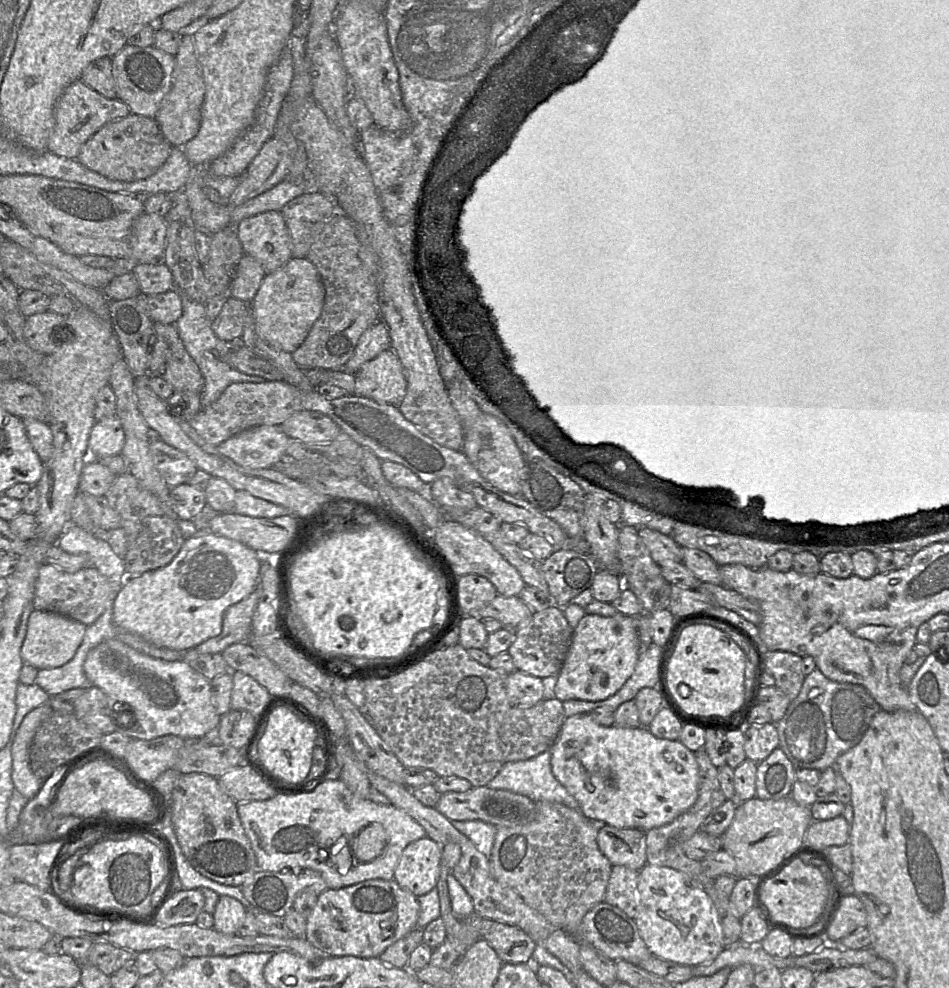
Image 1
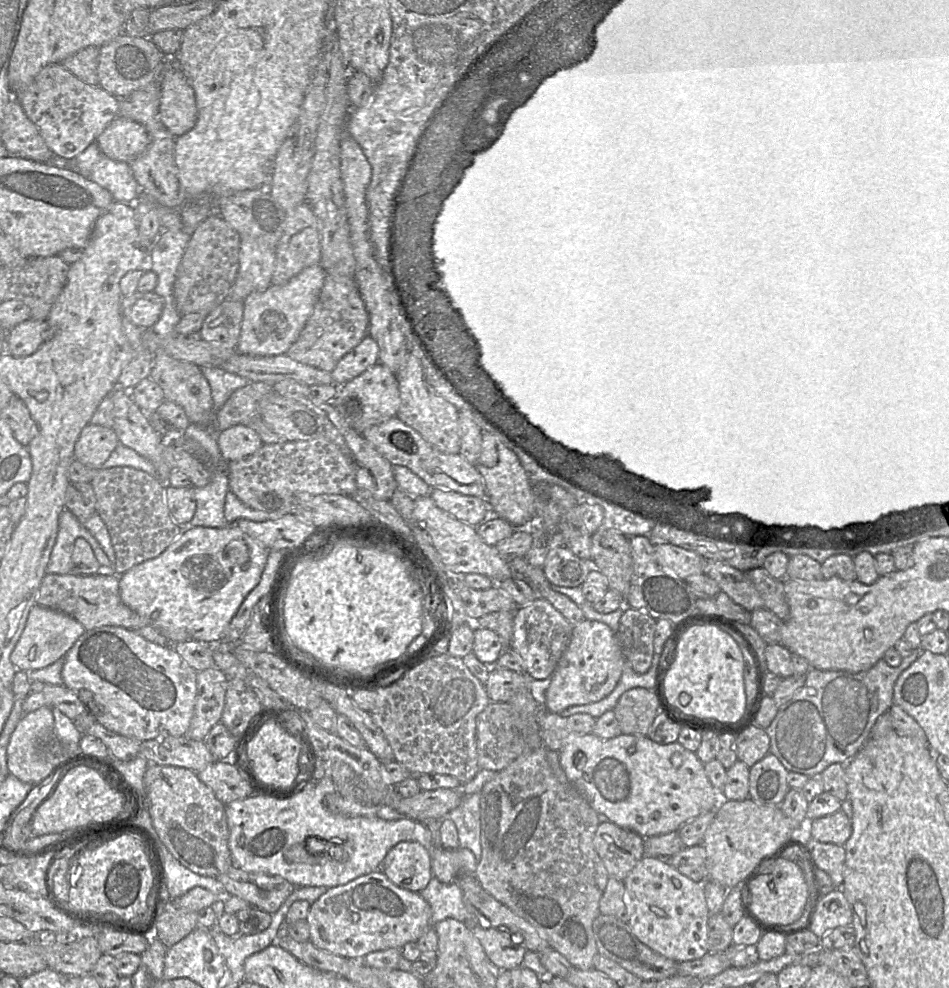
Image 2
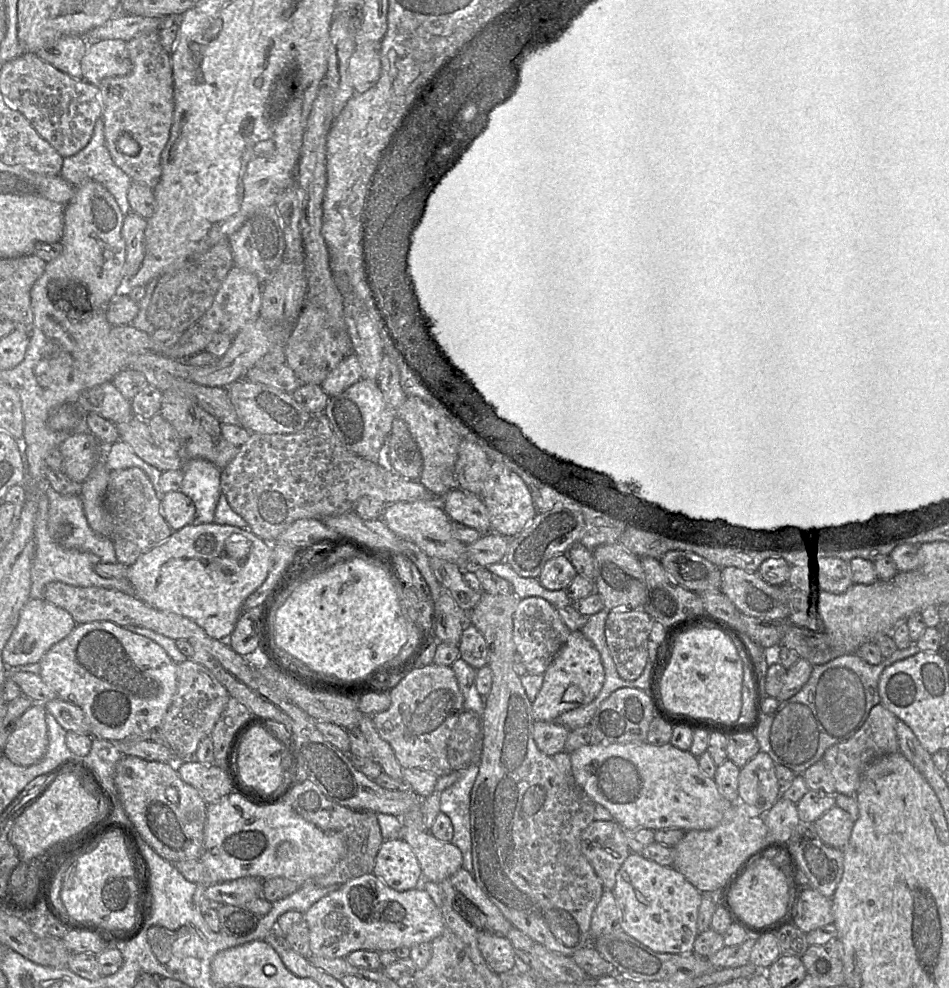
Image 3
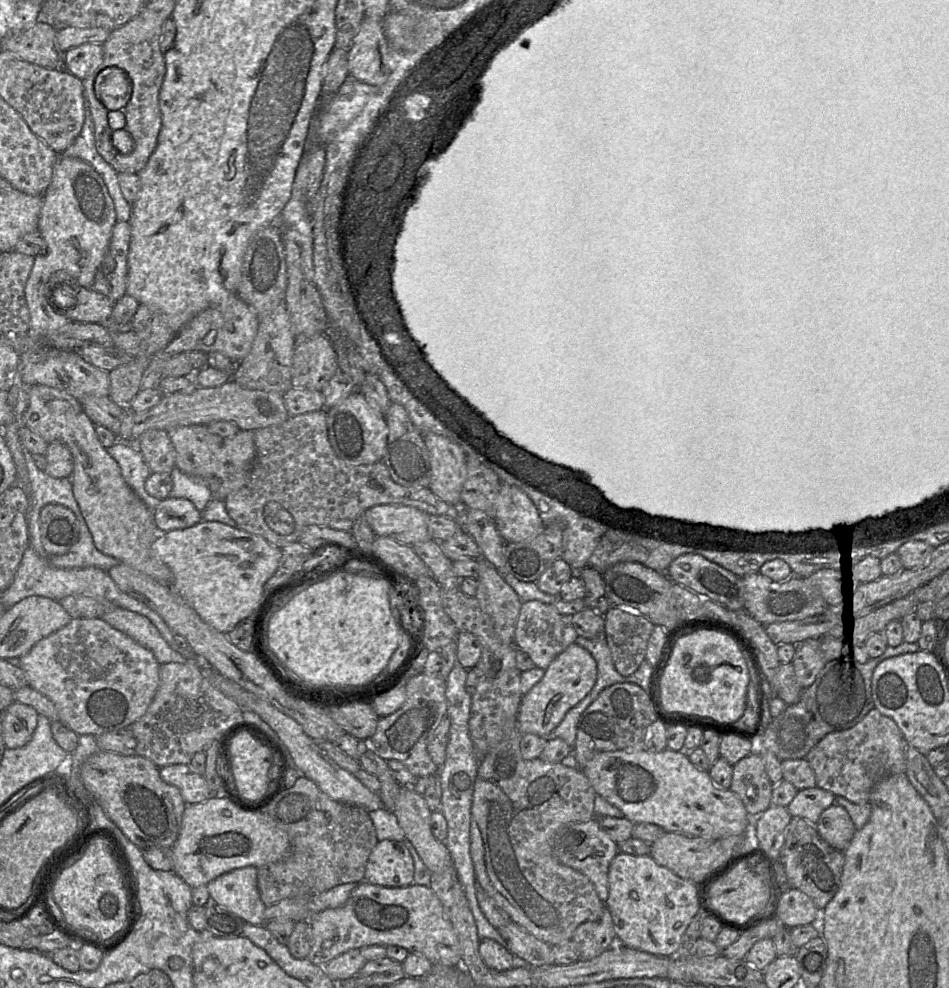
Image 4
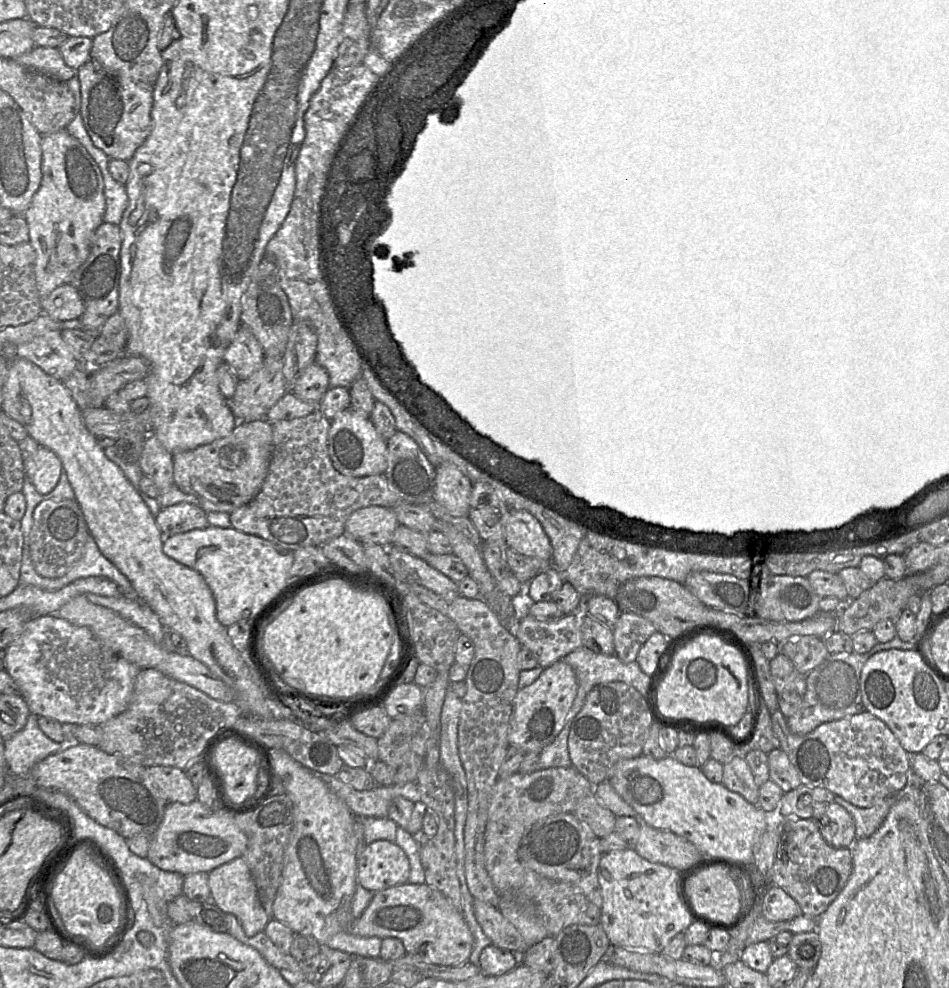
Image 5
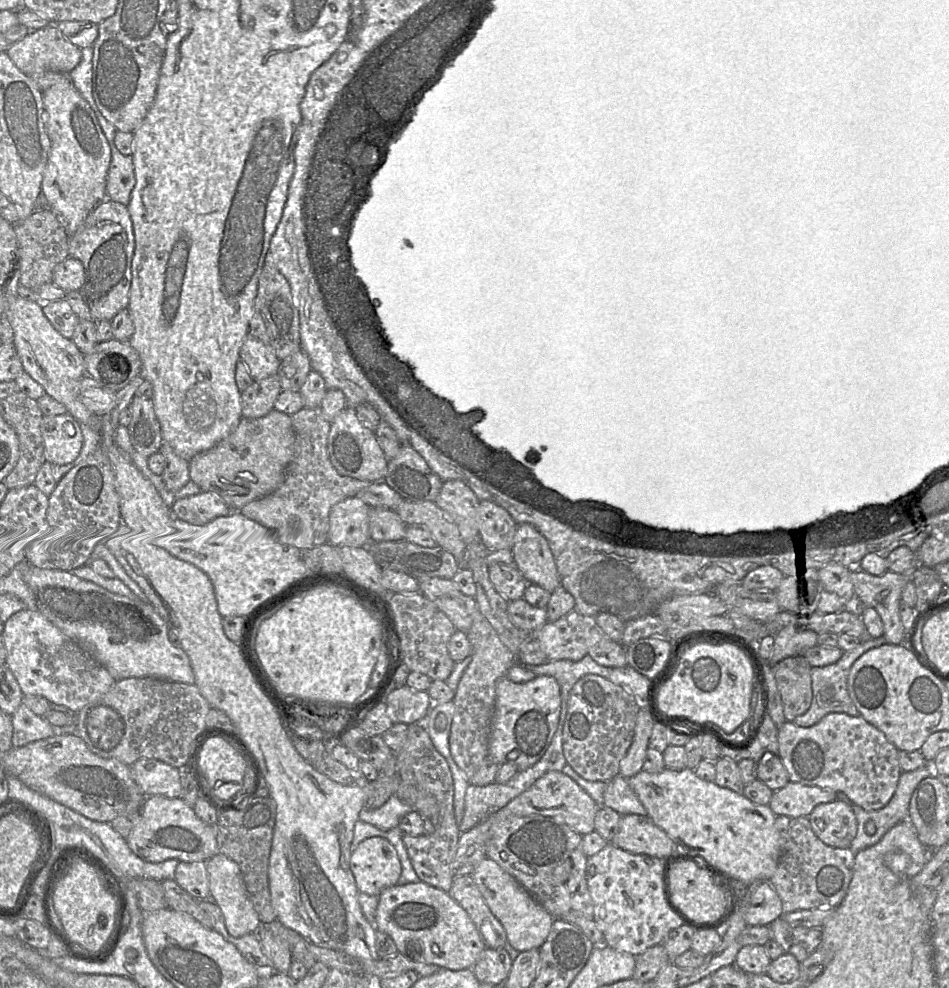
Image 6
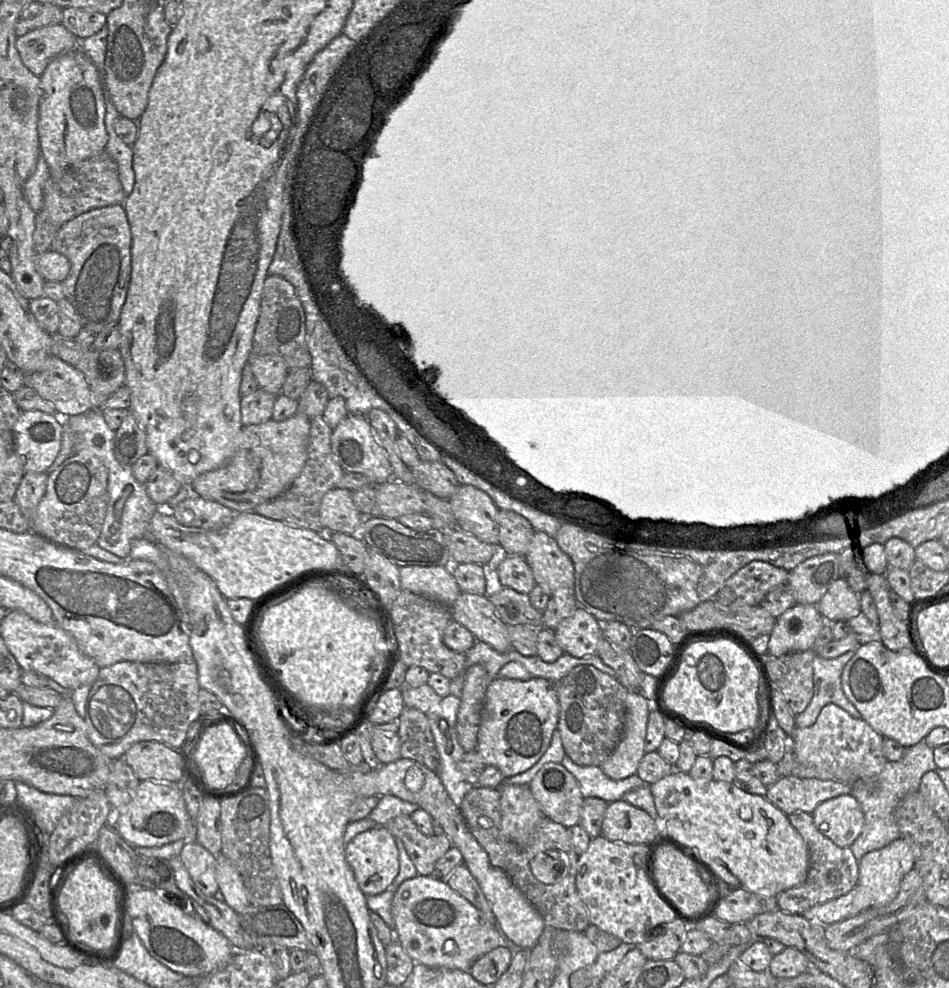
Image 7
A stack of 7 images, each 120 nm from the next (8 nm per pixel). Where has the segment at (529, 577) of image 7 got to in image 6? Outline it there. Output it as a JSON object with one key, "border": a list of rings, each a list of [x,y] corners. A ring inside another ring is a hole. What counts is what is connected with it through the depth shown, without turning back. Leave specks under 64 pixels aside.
{"border":[[[514,564],[489,565],[489,578],[495,590],[509,602],[524,598],[528,582]]]}

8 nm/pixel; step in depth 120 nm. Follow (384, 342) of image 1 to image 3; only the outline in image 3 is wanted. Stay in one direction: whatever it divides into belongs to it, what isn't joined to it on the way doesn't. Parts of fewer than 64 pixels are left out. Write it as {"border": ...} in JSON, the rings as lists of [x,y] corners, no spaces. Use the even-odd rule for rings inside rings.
{"border":[[[351,353],[326,377],[321,384],[323,391],[334,397],[363,379],[362,369],[357,356]]]}

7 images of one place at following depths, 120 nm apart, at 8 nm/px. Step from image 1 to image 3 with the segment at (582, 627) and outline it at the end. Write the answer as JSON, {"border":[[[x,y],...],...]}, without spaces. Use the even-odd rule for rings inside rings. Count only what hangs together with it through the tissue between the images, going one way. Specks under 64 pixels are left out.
{"border":[[[581,630],[572,631],[543,674],[543,685],[532,702],[535,721],[552,722],[562,713],[592,702],[603,687],[605,674],[600,654]]]}

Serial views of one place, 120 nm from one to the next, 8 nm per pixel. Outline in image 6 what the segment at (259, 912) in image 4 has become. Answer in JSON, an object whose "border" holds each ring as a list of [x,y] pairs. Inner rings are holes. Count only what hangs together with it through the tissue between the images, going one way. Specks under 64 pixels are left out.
{"border":[[[218,852],[206,861],[206,870],[209,877],[210,895],[221,909],[229,933],[234,937],[242,937],[257,932],[262,923],[249,898],[238,864]]]}

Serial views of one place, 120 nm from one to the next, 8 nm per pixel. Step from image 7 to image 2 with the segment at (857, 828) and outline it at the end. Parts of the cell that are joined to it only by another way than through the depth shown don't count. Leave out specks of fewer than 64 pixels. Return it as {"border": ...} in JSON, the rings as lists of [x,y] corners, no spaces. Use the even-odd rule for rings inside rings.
{"border":[[[838,810],[823,817],[808,820],[805,836],[836,845],[844,845],[852,834],[851,819]]]}

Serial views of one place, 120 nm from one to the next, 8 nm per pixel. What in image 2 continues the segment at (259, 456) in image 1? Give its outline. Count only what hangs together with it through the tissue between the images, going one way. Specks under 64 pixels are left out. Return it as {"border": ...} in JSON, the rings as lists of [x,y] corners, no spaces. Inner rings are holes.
{"border":[[[235,425],[217,433],[217,444],[222,458],[226,462],[231,462],[254,454],[263,442],[252,428]]]}

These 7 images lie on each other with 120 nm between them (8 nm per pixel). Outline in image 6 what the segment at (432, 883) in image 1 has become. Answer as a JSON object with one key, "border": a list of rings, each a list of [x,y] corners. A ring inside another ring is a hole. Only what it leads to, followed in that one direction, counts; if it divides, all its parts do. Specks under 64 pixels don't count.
{"border":[[[380,836],[369,837],[353,849],[350,868],[359,892],[371,896],[398,885],[402,870],[395,847]]]}

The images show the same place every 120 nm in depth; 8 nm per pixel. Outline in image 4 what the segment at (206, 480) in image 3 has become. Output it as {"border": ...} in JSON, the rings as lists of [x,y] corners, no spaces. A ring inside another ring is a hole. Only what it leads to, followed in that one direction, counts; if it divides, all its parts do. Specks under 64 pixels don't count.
{"border":[[[177,467],[172,469],[171,478],[173,487],[169,497],[186,498],[190,500],[200,512],[203,512],[212,500],[211,491],[206,482],[199,477],[183,473]]]}

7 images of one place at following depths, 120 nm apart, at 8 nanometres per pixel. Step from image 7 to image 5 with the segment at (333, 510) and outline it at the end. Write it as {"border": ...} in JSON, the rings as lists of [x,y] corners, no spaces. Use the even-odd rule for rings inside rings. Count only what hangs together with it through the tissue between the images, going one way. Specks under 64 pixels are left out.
{"border":[[[368,506],[354,511],[345,523],[345,534],[361,543],[391,545],[399,522],[391,508]]]}

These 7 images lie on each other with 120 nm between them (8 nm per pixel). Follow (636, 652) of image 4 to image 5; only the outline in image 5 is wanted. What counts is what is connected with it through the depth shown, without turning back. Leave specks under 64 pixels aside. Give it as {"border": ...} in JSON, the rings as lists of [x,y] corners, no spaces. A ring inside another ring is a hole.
{"border":[[[621,612],[613,629],[615,655],[624,663],[636,661],[642,645],[656,628],[651,622],[631,612]]]}

